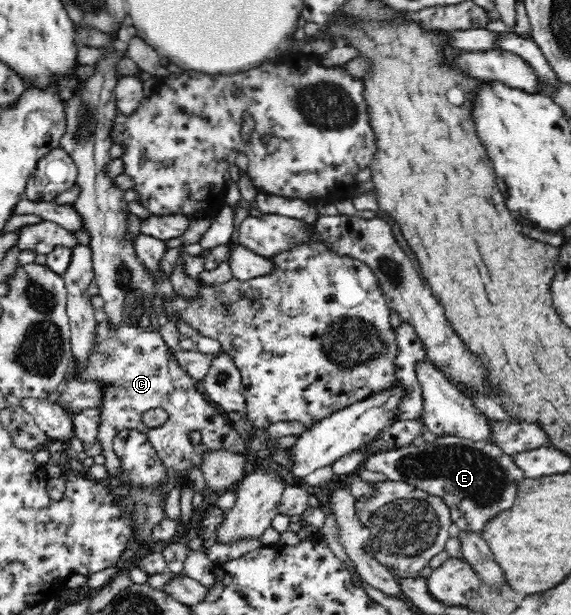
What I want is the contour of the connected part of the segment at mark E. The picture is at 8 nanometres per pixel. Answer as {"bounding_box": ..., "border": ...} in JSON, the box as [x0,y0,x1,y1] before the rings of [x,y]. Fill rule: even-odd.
{"bounding_box":[362,435,525,534],"border":[[[451,435],[438,436],[433,442],[426,441],[421,446],[409,444],[399,449],[373,454],[364,460],[362,468],[371,472],[381,472],[391,480],[406,482],[415,488],[426,490],[433,496],[440,496],[450,508],[454,529],[473,530],[480,534],[491,518],[513,505],[517,483],[525,477],[523,471],[514,463],[513,457],[505,454],[490,441],[471,440]]]}

